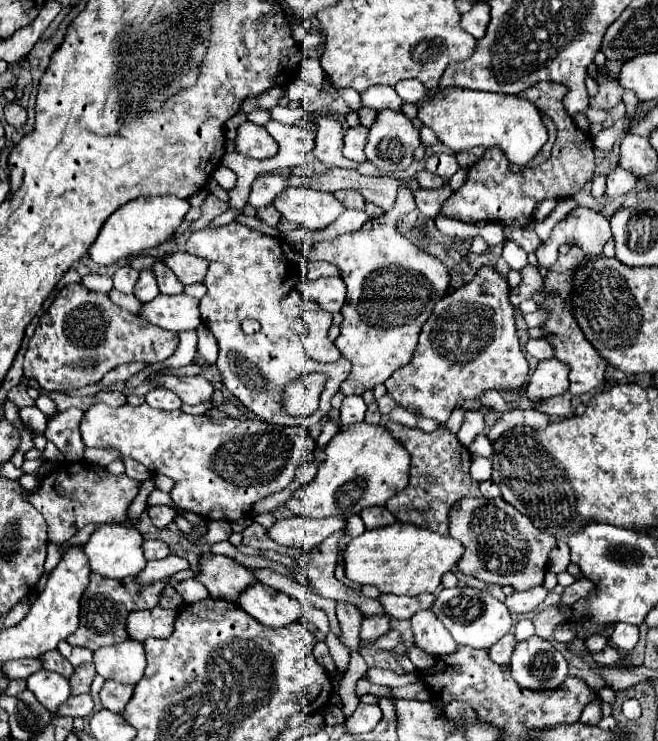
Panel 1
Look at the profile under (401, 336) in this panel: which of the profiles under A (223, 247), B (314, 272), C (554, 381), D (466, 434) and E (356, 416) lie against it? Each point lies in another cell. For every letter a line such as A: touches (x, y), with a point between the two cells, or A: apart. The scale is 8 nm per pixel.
A: touches (350, 370)
B: touches (329, 262)
C: apart
D: apart
E: touches (353, 393)

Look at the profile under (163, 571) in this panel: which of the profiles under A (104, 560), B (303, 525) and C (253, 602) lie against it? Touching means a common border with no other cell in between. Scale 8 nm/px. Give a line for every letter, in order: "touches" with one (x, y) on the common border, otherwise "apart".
A: touches (142, 569)
B: apart
C: apart

